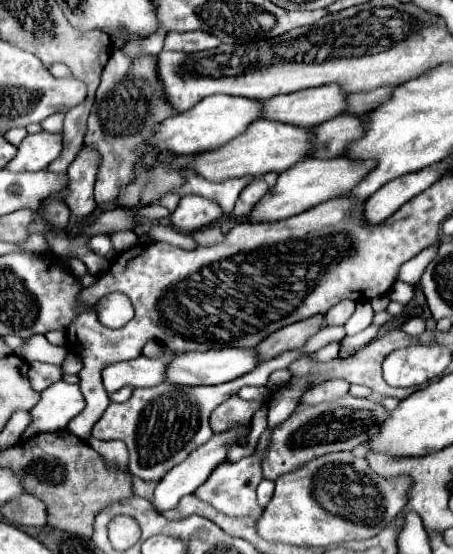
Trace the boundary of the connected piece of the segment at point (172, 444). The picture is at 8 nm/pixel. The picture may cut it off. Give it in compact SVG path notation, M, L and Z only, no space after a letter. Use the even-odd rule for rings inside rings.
M341 325L323 327L301 349L285 351L285 353L269 359L269 361L263 361L251 373L247 373L247 375L243 375L239 379L233 379L229 383L211 385L211 387L207 387L207 385L173 387L171 383L161 383L161 385L149 387L149 389L135 389L129 401L109 403L103 417L95 423L91 435L105 441L123 440L127 445L127 449L129 449L129 469L131 469L131 473L145 479L145 481L159 481L171 467L181 463L199 443L209 441L209 437L213 435L213 431L209 427L209 415L217 405L221 405L225 399L235 395L243 385L255 385L255 387L267 385L269 375L273 371L277 371L277 369L287 369L289 363L293 363L293 359L297 359L297 355L315 353L317 349L325 347L327 343L341 341L343 337L345 337L345 329Z

